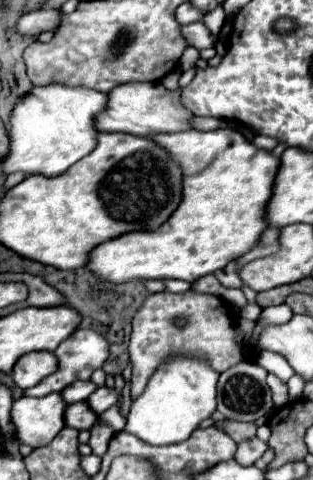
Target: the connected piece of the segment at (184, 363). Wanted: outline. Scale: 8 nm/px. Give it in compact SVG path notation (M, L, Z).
M171 358L171 362L159 366L145 392L133 400L125 430L153 446L185 442L193 430L215 412L217 378L219 374L211 370L207 362L199 362L197 358Z

